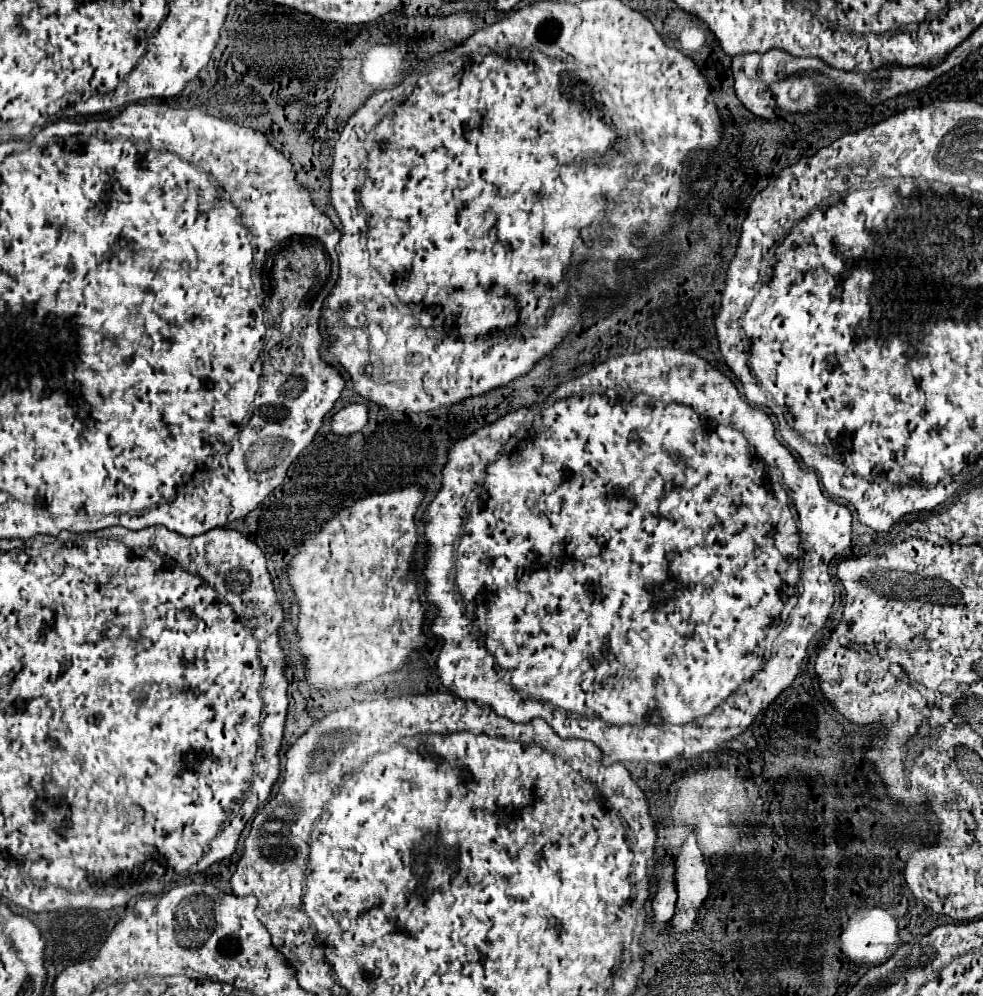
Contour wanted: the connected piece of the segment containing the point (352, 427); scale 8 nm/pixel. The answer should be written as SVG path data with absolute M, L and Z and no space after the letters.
M349 404L347 408L339 410L333 416L333 434L349 436L353 432L359 432L369 418L367 404Z

